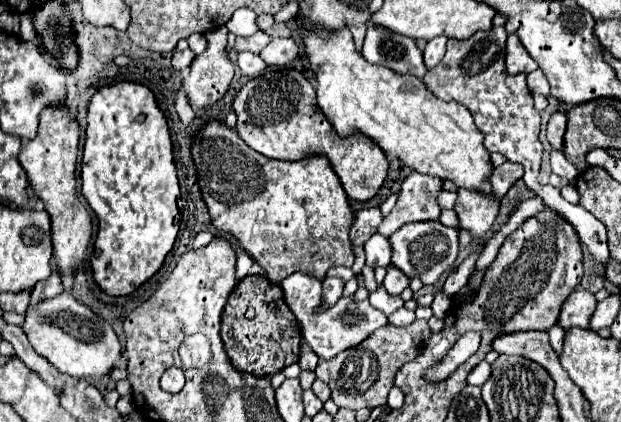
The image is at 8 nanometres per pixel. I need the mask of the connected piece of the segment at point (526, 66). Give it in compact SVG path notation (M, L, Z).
M511 34L507 40L505 64L507 64L507 74L511 74L511 76L521 74L521 72L529 74L529 72L537 70L535 60L529 56L529 52L523 48L523 44L519 42L519 38L515 34Z

